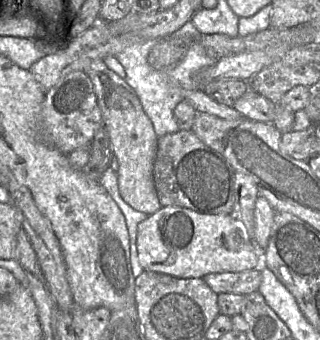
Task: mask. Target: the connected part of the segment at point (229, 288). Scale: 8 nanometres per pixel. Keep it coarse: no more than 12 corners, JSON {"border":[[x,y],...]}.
{"border":[[260,270],[211,273],[203,279],[217,294],[258,290]]}

